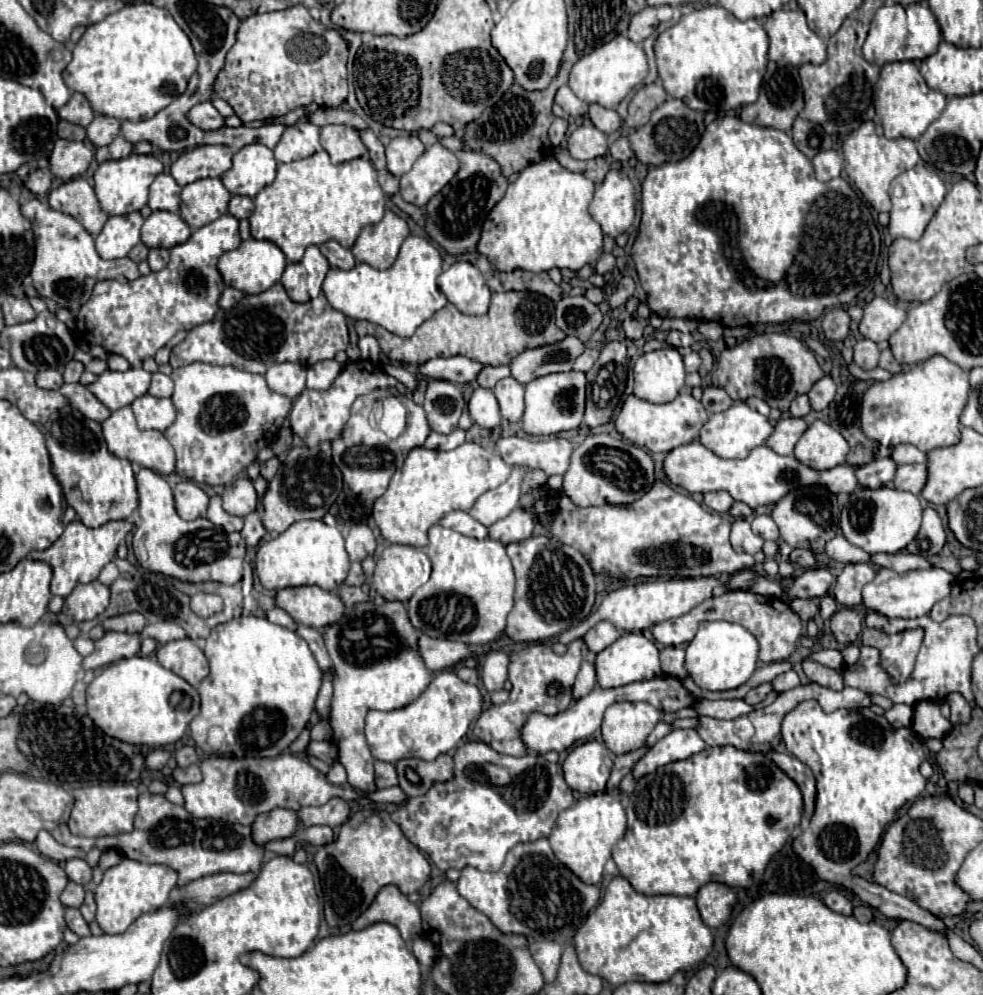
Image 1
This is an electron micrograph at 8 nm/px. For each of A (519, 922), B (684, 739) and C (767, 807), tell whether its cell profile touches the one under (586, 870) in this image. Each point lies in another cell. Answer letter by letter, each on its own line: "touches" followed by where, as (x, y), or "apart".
A: touches (567, 866)
B: apart
C: touches (618, 840)

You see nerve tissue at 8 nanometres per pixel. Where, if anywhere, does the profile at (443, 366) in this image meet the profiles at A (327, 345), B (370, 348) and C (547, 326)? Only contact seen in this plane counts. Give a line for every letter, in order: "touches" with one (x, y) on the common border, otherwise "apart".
A: apart
B: apart
C: touches (452, 356)

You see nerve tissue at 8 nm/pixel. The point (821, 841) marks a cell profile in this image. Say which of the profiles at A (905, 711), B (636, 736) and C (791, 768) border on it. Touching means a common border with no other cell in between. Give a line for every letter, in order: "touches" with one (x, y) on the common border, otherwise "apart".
A: touches (894, 726)
B: apart
C: touches (813, 776)

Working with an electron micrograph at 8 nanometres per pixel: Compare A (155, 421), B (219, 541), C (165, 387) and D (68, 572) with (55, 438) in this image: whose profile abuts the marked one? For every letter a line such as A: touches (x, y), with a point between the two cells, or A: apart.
A: apart
B: touches (136, 489)
C: apart
D: touches (100, 524)

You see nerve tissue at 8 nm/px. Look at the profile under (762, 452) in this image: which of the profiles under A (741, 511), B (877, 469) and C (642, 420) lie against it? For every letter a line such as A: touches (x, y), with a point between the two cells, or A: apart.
A: touches (746, 504)
B: touches (857, 477)
C: touches (679, 446)

